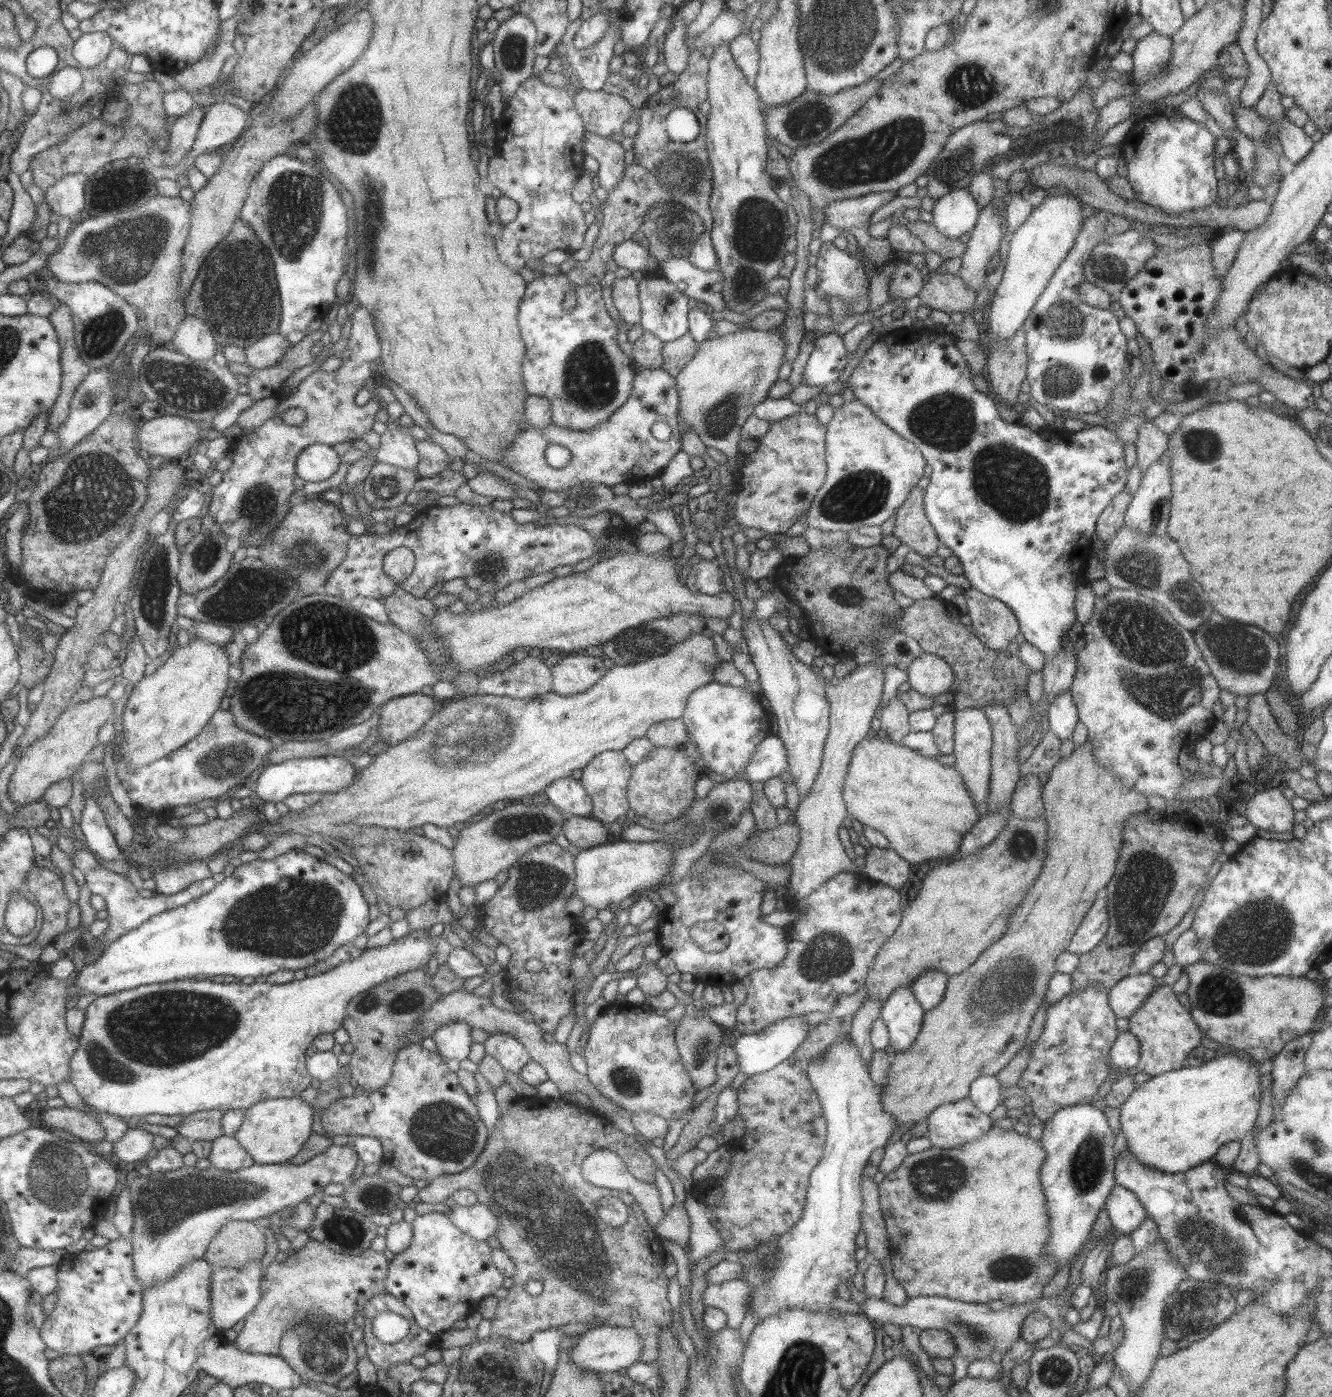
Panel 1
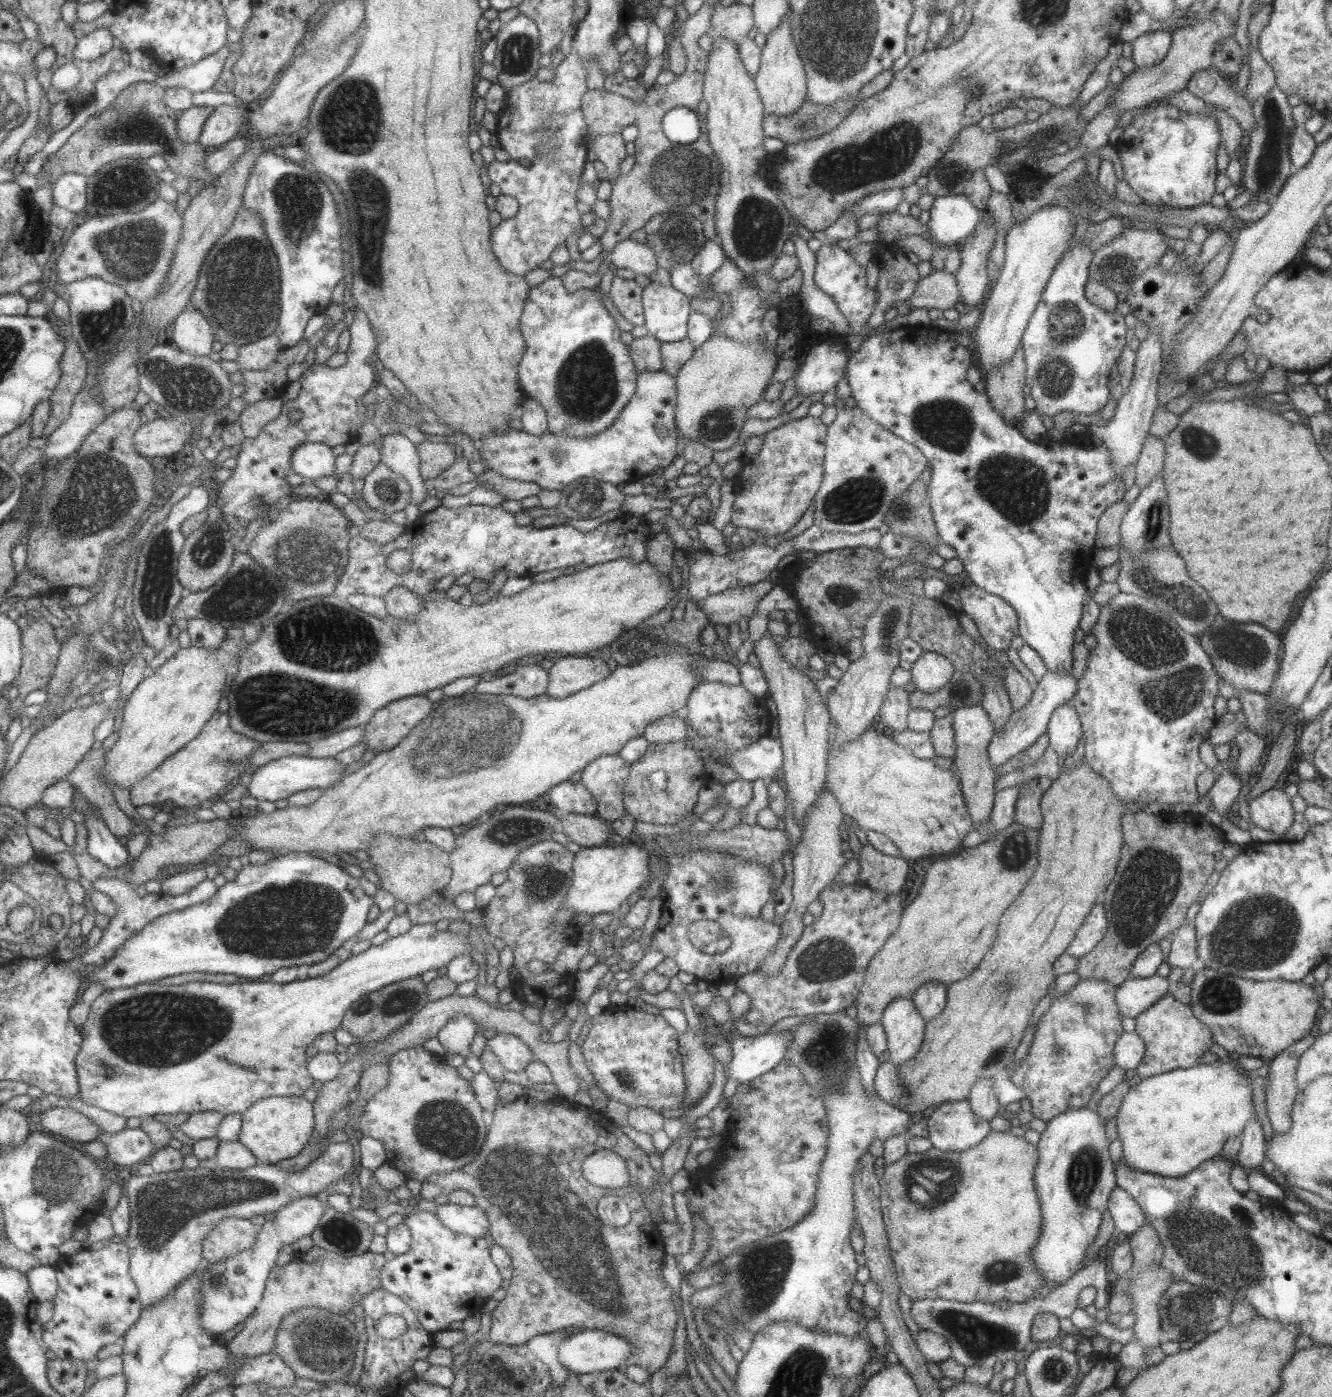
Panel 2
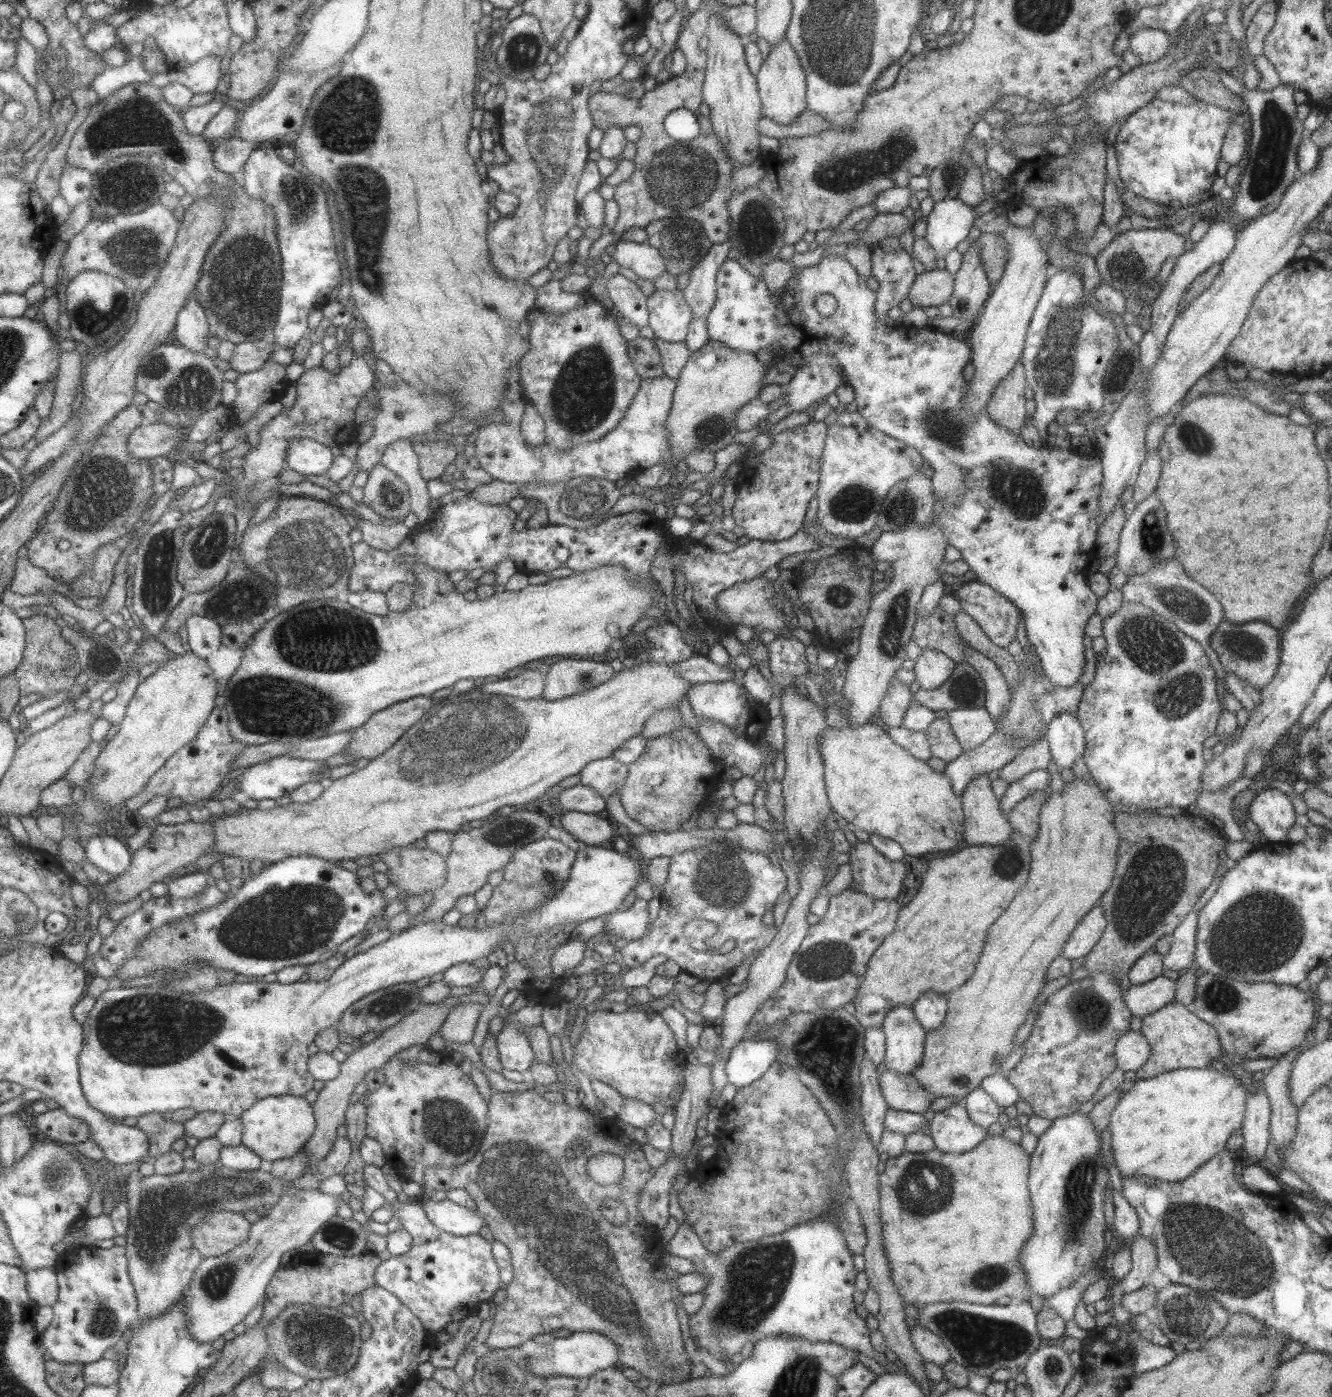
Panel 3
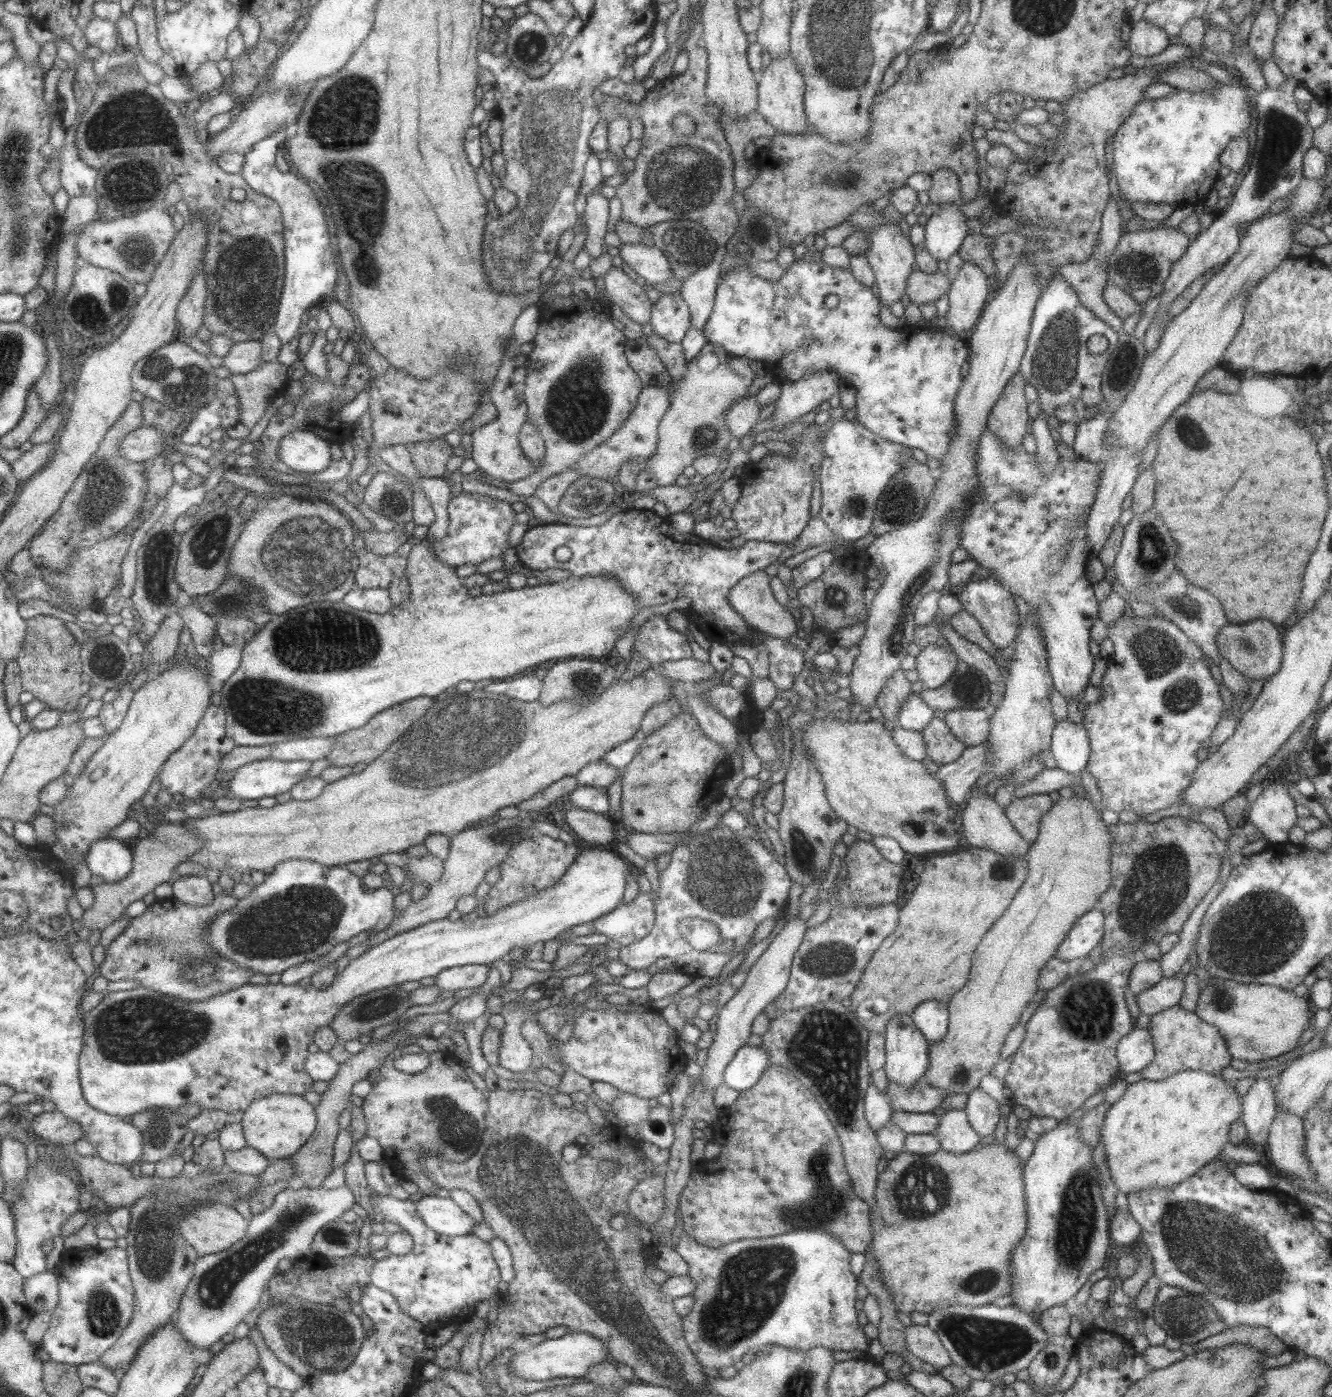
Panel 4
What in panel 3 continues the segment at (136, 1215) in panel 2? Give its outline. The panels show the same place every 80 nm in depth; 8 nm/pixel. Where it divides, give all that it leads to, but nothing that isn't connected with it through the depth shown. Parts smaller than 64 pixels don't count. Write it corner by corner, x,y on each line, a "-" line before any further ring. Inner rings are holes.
337,1137
329,1152
314,1171
286,1183
274,1177
269,1171
255,1169
237,1171
222,1167
203,1167
196,1171
181,1171
175,1174
157,1174
141,1178
128,1178
128,1189
124,1199
130,1204
131,1225
127,1235
129,1273
138,1294
139,1318
133,1329
143,1320
159,1318
167,1314
177,1302
181,1302
193,1283
204,1257
193,1242
193,1228
201,1225
208,1216
218,1210
241,1213
259,1206
271,1207
283,1191
292,1185
303,1190
315,1190
333,1174
341,1174
349,1162
352,1146
349,1139

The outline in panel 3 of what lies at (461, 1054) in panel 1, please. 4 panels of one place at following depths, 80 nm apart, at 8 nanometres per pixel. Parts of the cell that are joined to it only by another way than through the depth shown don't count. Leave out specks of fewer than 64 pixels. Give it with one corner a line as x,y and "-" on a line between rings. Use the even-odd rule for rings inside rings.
480,1003
457,1004
448,1012
441,1023
441,1039
449,1042
466,1043
473,1038
474,1028
479,1012
484,1008

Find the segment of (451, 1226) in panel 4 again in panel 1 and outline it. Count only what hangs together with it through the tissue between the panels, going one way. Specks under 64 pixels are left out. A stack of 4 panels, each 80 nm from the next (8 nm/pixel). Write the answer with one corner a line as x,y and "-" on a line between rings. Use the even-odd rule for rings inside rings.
477,1201
473,1206
453,1205
450,1209
447,1213
449,1222
466,1236
477,1242
486,1242
490,1236
495,1237
497,1217
488,1206

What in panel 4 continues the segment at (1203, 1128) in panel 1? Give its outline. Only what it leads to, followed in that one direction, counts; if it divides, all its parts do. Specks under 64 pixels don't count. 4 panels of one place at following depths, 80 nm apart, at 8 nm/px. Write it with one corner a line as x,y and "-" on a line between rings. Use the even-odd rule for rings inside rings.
1186,1070
1163,1080
1139,1079
1127,1085
1125,1092
1107,1109
1100,1126
1100,1140
1104,1144
1110,1180
1123,1194
1155,1185
1173,1186
1195,1174
1222,1152
1231,1123
1241,1115
1242,1097
1220,1074

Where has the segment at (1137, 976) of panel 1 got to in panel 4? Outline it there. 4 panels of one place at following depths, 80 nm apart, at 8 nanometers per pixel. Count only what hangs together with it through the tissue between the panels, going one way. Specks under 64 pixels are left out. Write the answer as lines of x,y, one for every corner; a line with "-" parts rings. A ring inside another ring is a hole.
1162,976
1155,984
1138,992
1134,997
1140,1014
1152,1015
1177,1005
1182,992
1182,980
1175,979
1174,976

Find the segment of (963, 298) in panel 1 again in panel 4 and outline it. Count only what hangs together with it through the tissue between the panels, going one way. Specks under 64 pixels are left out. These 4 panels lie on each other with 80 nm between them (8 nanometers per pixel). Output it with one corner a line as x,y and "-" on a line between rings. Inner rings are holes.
914,267
905,282
904,294
907,295
910,304
918,307
928,302
935,303
939,300
940,295
943,296
949,291
949,288
950,282
946,274
939,271
925,274

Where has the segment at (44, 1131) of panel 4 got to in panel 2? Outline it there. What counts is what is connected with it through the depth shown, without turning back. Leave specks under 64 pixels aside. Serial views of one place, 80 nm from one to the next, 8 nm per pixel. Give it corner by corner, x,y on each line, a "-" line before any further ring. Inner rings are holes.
64,1104
34,1114
34,1117
37,1127
80,1143
97,1141
102,1135
102,1129
91,1118

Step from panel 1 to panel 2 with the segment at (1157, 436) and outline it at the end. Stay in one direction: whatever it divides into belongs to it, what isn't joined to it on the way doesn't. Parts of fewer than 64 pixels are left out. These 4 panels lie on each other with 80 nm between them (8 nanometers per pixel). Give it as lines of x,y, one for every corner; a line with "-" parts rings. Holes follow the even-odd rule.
1148,432
1137,455
1136,468
1134,470
1136,473
1134,482
1139,490
1143,489
1151,479
1159,475
1164,465
1165,451
1162,438
1149,435

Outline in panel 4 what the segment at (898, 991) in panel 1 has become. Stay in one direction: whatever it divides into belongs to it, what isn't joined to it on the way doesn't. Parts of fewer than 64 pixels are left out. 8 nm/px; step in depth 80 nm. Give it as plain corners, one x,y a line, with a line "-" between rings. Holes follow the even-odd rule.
894,1014
885,1026
884,1053
885,1062
882,1066
886,1078
896,1085
909,1088
917,1084
927,1068
928,1040
915,1028
912,1018
908,1014

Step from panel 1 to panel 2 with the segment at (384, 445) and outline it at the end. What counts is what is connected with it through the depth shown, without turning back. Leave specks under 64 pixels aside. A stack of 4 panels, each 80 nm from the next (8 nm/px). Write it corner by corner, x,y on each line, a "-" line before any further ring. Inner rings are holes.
401,433
381,437
380,462
403,477
410,486
410,502
418,506
430,491
424,487
420,475
420,460
412,441

